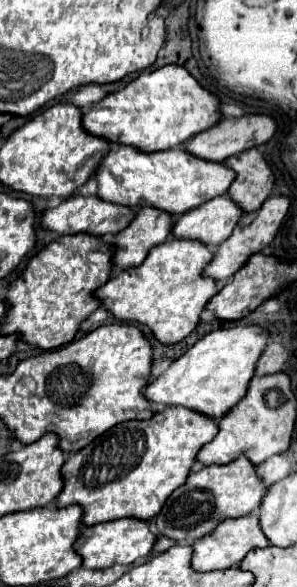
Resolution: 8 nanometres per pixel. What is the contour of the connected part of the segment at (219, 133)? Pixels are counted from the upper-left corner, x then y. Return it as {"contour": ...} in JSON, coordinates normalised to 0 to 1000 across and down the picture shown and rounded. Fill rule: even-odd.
{"contour":[[[845,194],[845,198],[811,198],[811,201],[744,201],[737,211],[636,235],[616,245],[616,256],[657,269],[677,269],[677,273],[751,276],[771,266],[791,266],[818,256],[892,245],[919,228],[926,228],[926,204],[912,198],[892,198],[892,194]]]}

